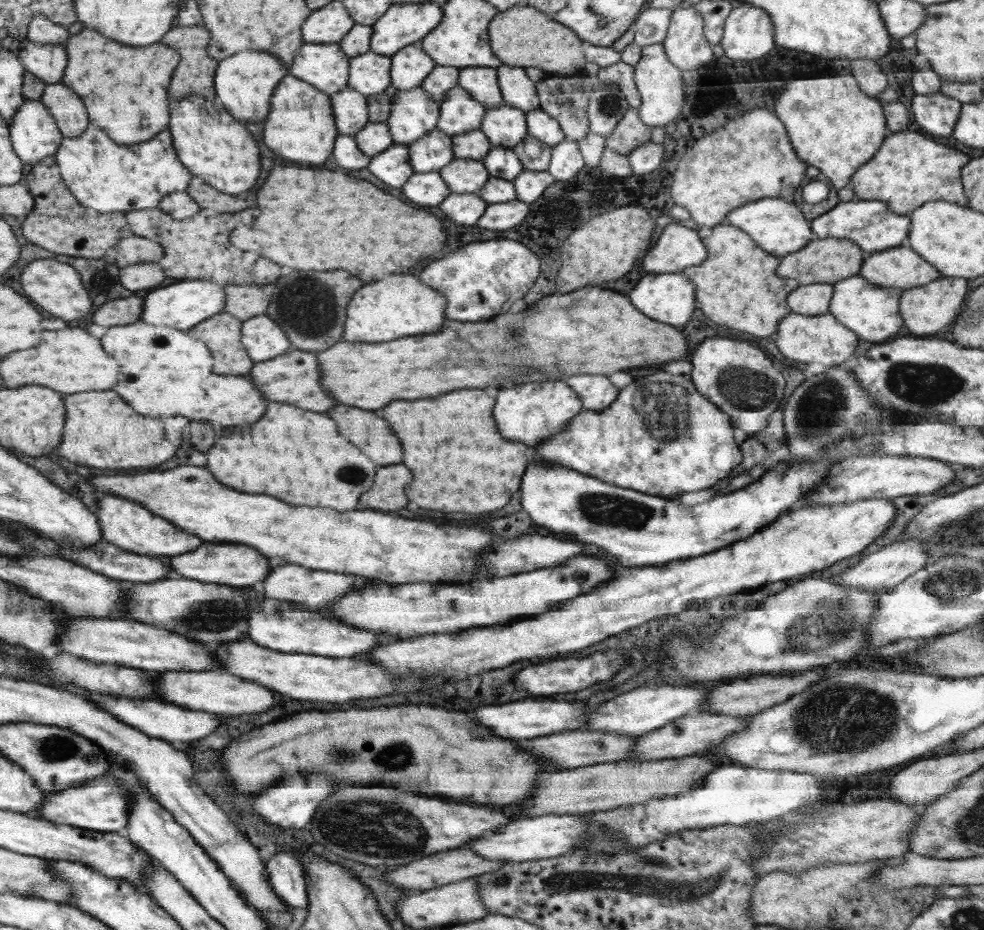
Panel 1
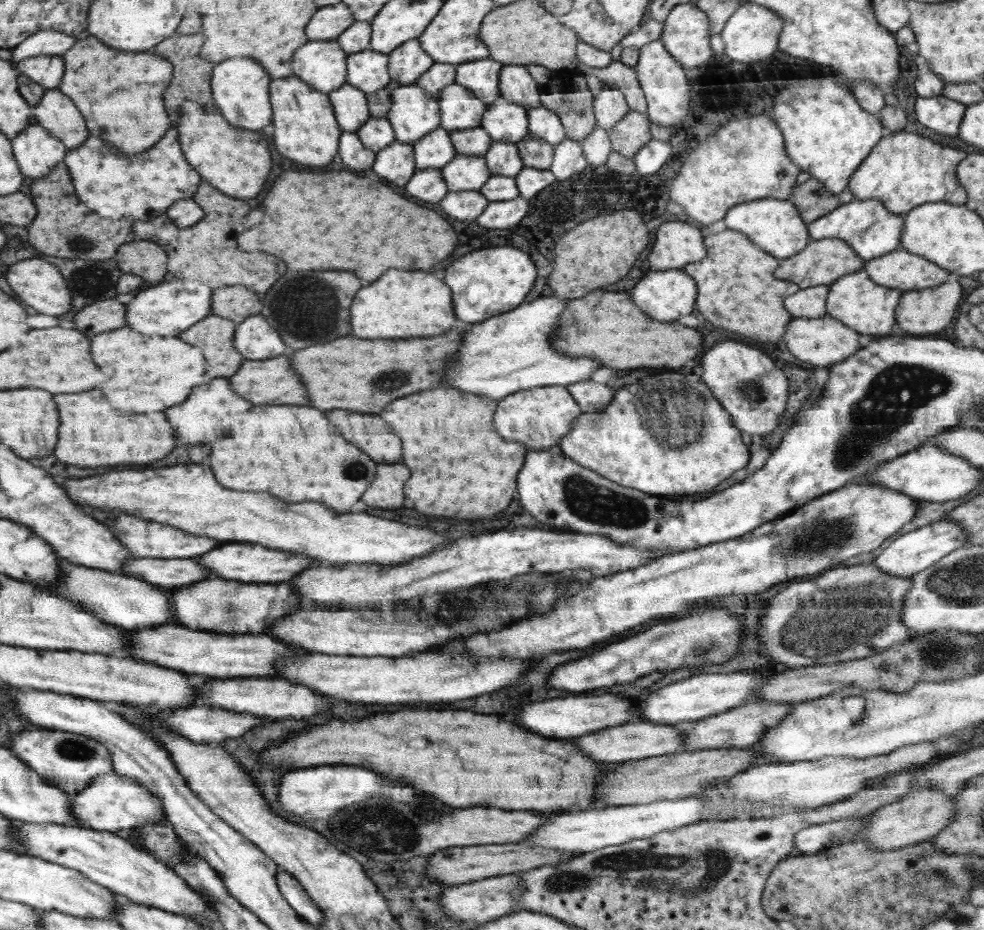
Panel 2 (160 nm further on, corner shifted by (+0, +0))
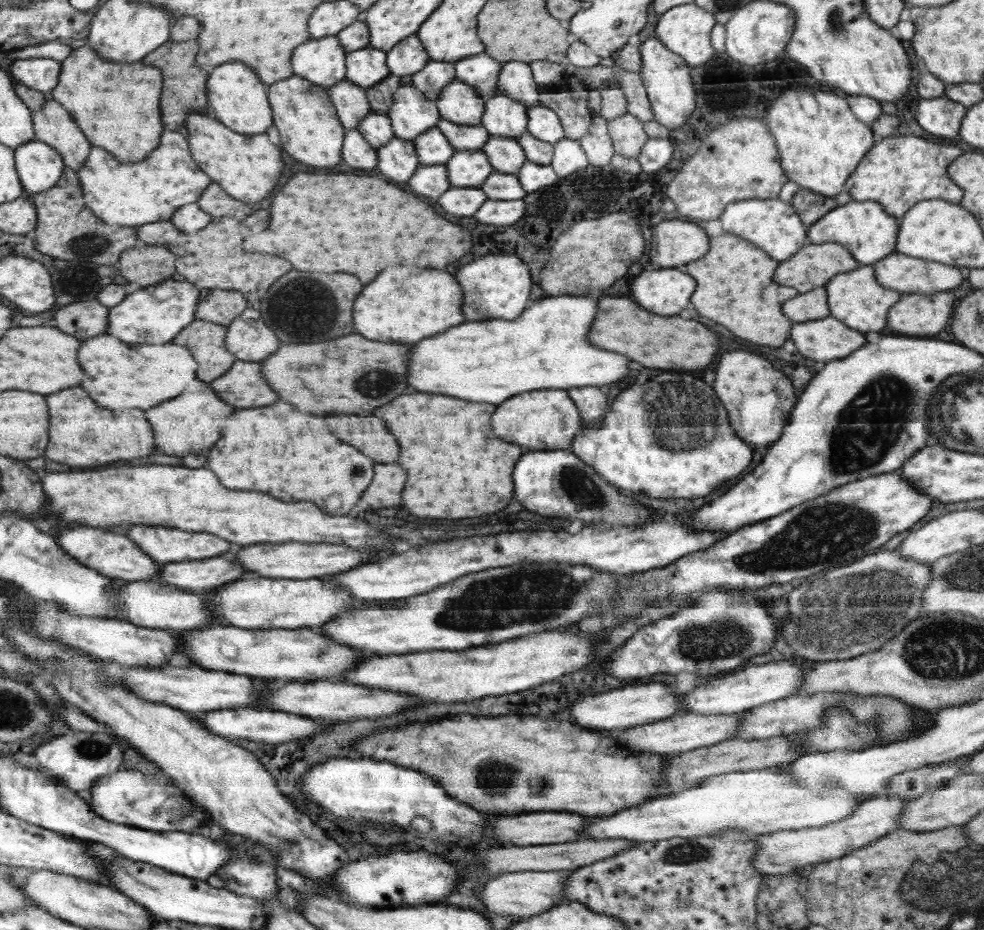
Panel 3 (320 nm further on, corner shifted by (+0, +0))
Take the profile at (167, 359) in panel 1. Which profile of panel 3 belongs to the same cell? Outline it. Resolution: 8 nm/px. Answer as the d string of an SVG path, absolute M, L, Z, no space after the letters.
M106 332L86 340L82 346L82 366L90 378L82 382L84 390L90 390L98 402L106 408L152 408L160 402L172 400L196 378L198 362L186 345L168 342L160 345L136 345L122 342Z

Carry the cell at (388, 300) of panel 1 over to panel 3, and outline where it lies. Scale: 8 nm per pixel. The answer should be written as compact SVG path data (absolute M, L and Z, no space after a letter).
M390 266L354 302L354 328L362 336L380 342L418 342L446 328L462 324L462 288L442 270L418 266Z

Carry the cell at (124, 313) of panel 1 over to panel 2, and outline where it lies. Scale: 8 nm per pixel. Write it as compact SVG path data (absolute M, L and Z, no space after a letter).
M116 299L97 301L80 309L74 317L74 328L82 330L82 334L102 334L125 326L126 304Z

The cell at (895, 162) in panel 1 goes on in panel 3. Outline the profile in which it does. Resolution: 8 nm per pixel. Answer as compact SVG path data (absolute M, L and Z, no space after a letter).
M902 130L877 143L874 150L869 150L870 154L865 154L866 162L857 166L858 174L854 174L850 182L845 182L846 192L852 197L852 201L879 202L890 215L901 218L921 201L941 198L959 203L962 200L965 190L952 182L947 173L950 160L962 154L958 146L936 144L920 136L910 136L906 132L902 134Z

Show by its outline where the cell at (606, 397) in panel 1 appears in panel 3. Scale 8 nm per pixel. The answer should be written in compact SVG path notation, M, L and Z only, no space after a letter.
M596 386L573 387L569 390L569 395L582 415L585 427L594 427L608 412L608 400Z

